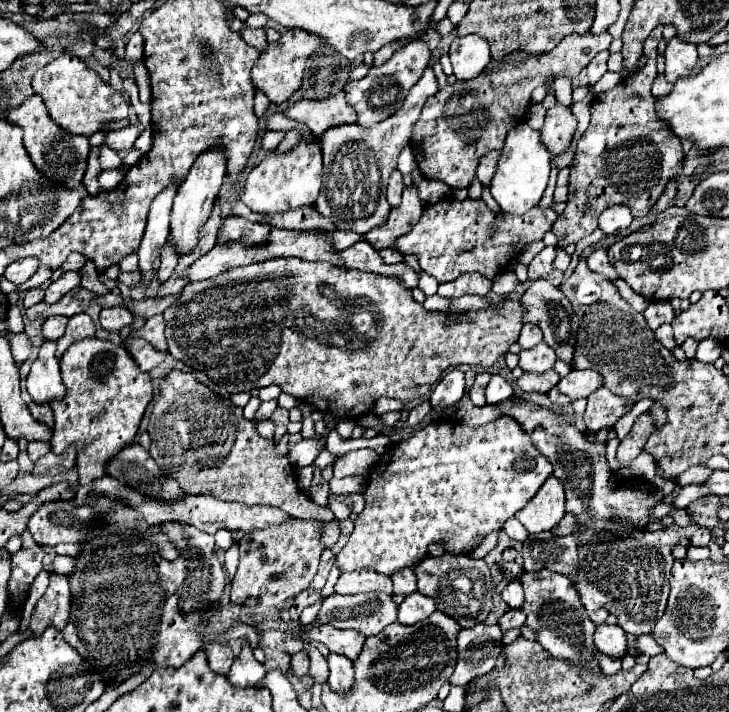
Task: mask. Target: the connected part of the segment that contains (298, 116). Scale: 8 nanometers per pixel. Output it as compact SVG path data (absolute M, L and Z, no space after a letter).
M338 92L336 96L324 100L298 100L284 110L284 116L308 124L316 138L320 138L332 126L356 122L354 108L346 104L344 92Z

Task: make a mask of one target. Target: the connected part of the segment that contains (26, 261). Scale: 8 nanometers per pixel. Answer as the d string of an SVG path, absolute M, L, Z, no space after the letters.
M18 258L16 262L8 264L4 278L8 278L14 284L26 282L34 272L38 270L38 258Z

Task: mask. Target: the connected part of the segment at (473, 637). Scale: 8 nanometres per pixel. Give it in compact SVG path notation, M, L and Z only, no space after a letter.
M476 624L474 628L462 628L458 634L458 662L456 670L450 676L452 686L466 686L470 680L476 676L488 674L494 668L496 656L502 648L502 630L498 626L488 626L488 624Z

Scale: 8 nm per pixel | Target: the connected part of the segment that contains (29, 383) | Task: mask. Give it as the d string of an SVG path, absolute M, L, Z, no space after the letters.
M46 340L26 378L26 390L36 404L50 404L64 396L64 384L60 380L60 362L56 360L54 352L56 344Z

